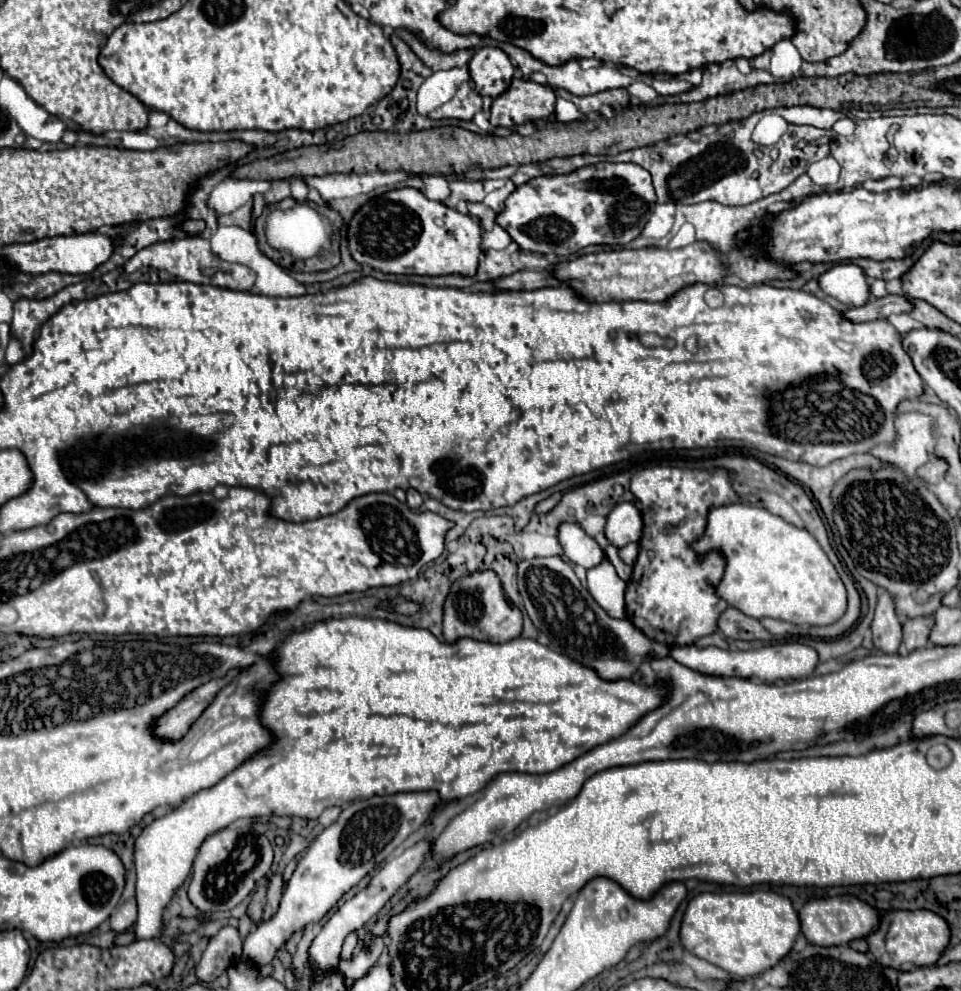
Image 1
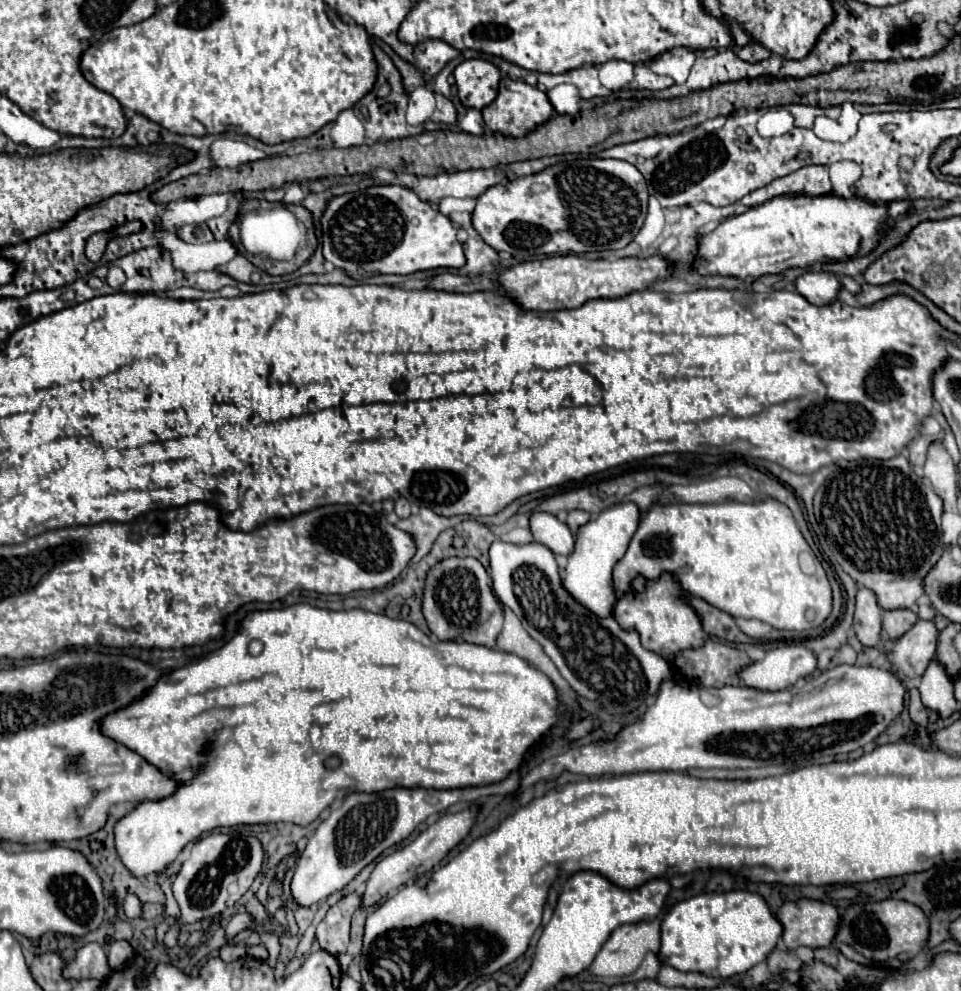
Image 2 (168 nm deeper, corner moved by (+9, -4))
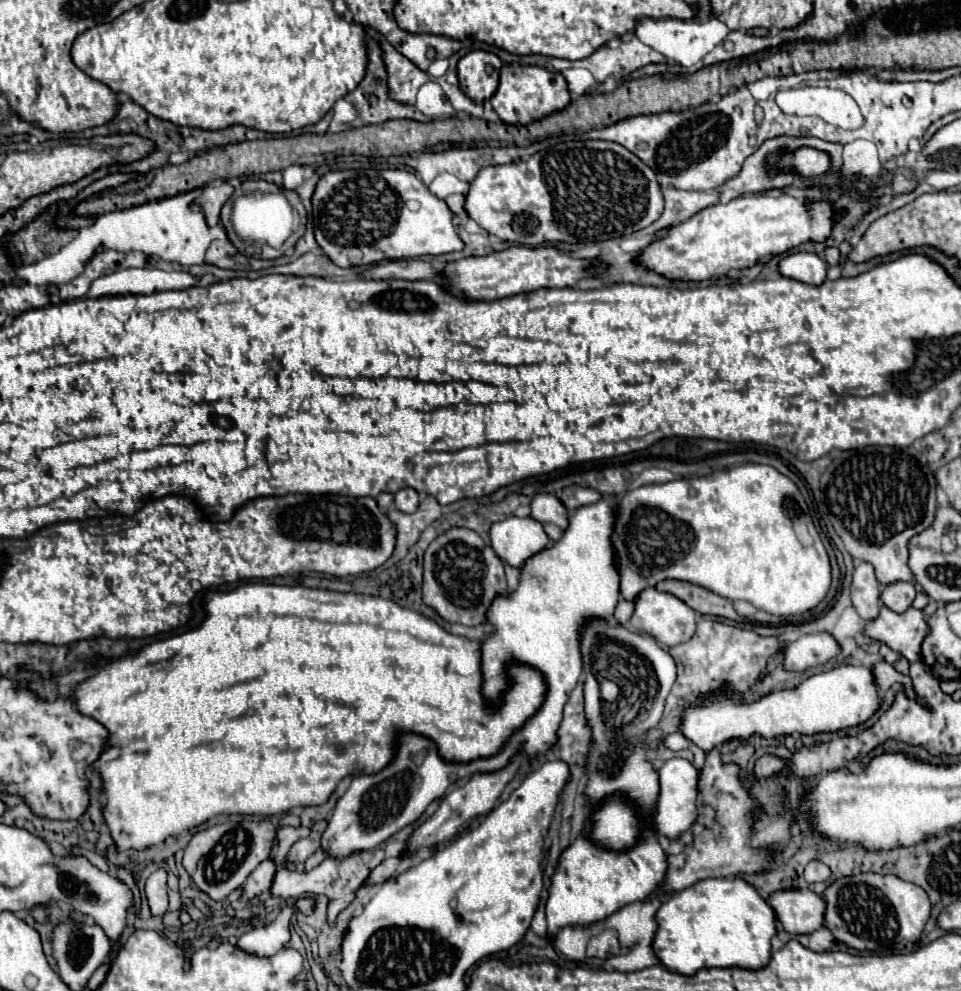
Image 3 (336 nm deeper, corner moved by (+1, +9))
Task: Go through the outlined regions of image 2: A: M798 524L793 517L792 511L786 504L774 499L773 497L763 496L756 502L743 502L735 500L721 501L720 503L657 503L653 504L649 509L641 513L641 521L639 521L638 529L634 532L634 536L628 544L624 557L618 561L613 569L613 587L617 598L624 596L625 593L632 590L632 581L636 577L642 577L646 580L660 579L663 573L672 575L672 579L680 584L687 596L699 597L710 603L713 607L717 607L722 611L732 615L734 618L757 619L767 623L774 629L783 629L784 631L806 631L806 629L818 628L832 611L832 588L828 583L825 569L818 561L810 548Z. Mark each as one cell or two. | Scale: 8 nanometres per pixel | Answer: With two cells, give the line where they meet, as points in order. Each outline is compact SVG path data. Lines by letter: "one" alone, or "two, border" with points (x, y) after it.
A: one

